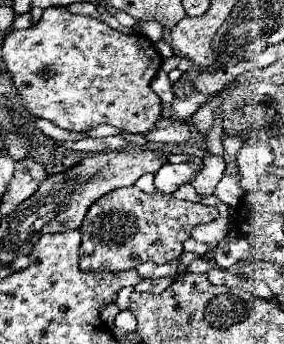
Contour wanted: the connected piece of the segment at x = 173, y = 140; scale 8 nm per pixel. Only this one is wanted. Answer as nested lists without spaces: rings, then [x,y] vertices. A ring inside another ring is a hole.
[[[160,120],[156,128],[152,128],[146,134],[148,140],[152,142],[162,142],[162,144],[172,144],[172,146],[180,146],[186,144],[190,140],[190,126],[186,122],[168,122],[168,120]]]

